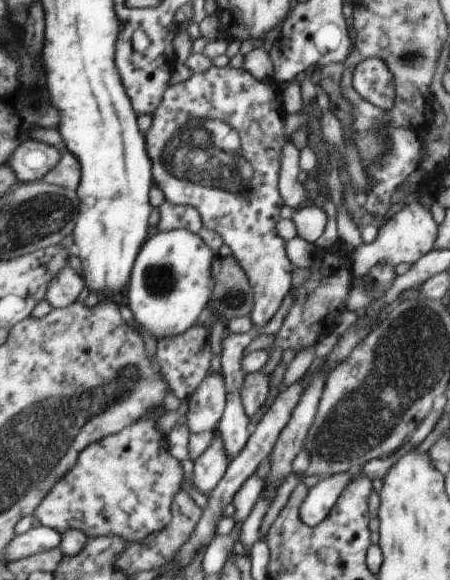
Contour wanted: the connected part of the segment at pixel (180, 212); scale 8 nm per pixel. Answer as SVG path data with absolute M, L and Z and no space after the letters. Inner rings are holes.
M165 200L158 207L158 211L160 219L156 226L159 232L186 229L197 234L203 227L199 210L193 206L175 205Z

